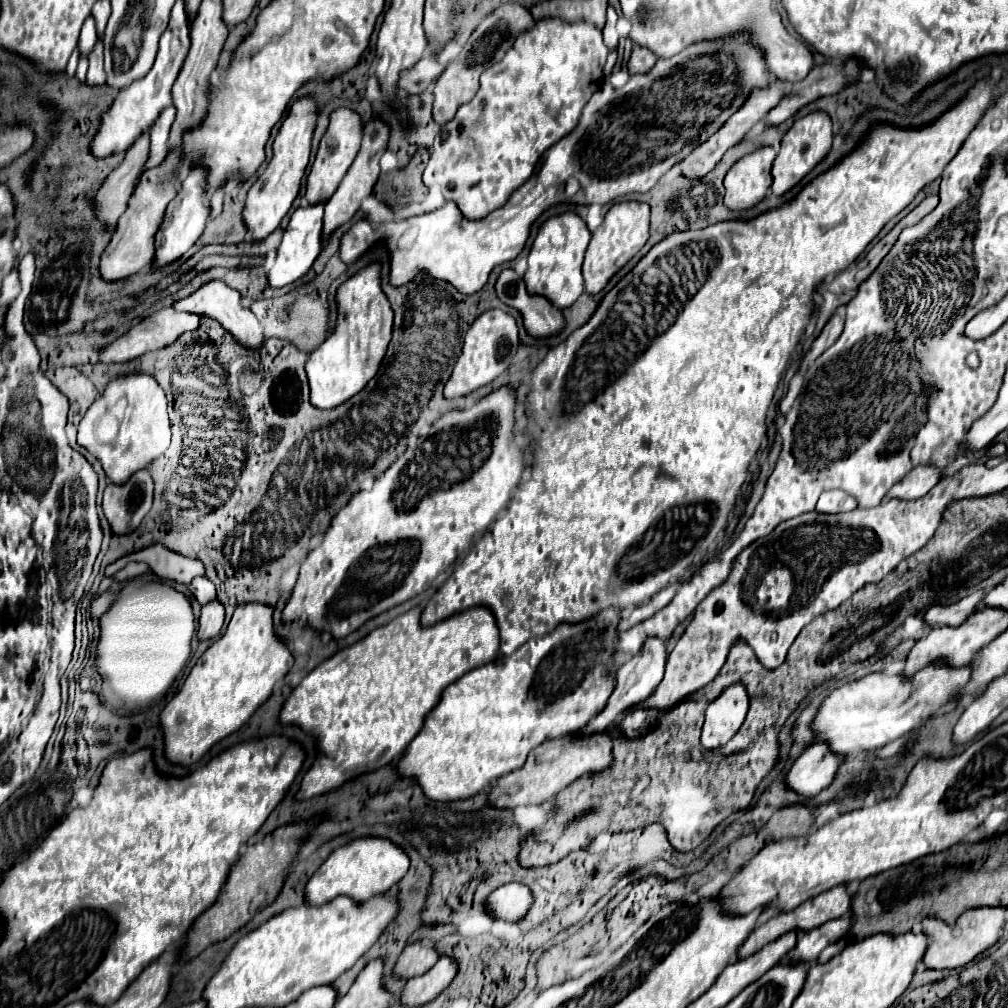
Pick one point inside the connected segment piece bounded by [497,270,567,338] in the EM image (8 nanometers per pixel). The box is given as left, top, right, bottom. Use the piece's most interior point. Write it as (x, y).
(541, 319)

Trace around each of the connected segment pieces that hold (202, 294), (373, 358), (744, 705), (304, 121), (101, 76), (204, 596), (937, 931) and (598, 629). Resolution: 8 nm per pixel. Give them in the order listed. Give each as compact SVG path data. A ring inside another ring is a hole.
M209 282L209 284L201 286L189 298L175 302L173 308L175 310L183 310L183 312L191 312L191 314L199 314L199 316L209 316L209 318L217 320L241 346L245 346L249 350L263 348L265 334L263 334L263 328L257 322L255 314L249 308L241 306L241 296L233 288L229 288L227 284L223 284L223 282Z
M379 264L363 268L359 274L349 278L337 292L337 328L327 336L319 348L309 354L305 372L309 378L309 400L315 408L331 410L361 392L367 382L377 374L393 328L393 310L381 290Z
M729 686L725 694L707 706L701 734L701 746L715 750L725 746L741 728L749 710L749 698L743 686Z
M311 98L297 100L287 118L281 124L281 130L273 142L273 158L267 164L265 172L257 178L257 182L249 188L247 202L243 208L243 224L247 232L251 234L249 242L263 242L283 220L283 216L289 212L293 200L299 194L301 178L305 174L305 168L309 164L309 152L311 152L311 134L317 122L317 106Z
M97 42L95 50L89 56L89 70L87 70L87 86L103 86L105 84L105 70L103 70L103 44Z
M197 576L197 578L189 584L189 592L191 592L191 596L195 596L195 600L197 600L201 606L217 598L213 582L211 582L209 578L205 578L205 576Z
M977 908L959 916L955 924L943 924L937 918L921 920L921 932L929 938L925 958L921 960L929 970L953 970L971 962L977 954L989 950L999 940L999 932L1005 924L1005 908Z
M607 608L603 614L599 614L593 620L581 622L581 624L561 624L557 626L551 634L541 636L541 638L531 638L527 644L523 644L517 652L513 652L511 656L497 656L493 662L475 668L473 672L467 672L465 676L461 676L457 682L449 684L449 688L445 688L445 692L441 694L441 700L437 704L437 708L433 712L429 712L429 720L425 722L425 728L421 728L421 732L417 734L417 740L413 740L413 744L409 744L409 748L403 752L401 760L397 762L397 774L401 778L415 778L417 784L421 784L425 796L429 796L431 800L439 800L439 802L451 802L451 800L461 800L461 798L471 798L477 792L481 792L487 784L491 784L493 780L521 768L521 764L525 764L527 754L537 748L537 744L543 744L545 740L553 740L553 736L565 736L565 732L575 732L579 730L583 724L587 724L593 716L597 716L597 712L601 712L601 708L605 708L607 698L613 692L613 678L605 676L605 664L607 660L613 658L613 644L617 640L617 624L619 624L619 612L613 608Z

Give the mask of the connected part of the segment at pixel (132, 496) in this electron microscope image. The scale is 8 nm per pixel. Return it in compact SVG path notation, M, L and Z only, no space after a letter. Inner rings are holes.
M139 470L123 486L107 484L103 494L103 514L113 534L129 534L137 530L151 508L153 480L149 470Z

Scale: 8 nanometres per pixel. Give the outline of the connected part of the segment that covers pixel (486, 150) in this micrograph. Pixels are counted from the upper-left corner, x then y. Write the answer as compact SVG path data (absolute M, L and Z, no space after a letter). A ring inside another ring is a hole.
M561 20L537 22L529 32L515 40L513 48L499 64L491 66L481 76L481 88L475 98L461 106L453 120L441 126L423 172L425 186L439 186L445 200L455 202L467 220L481 220L501 208L509 196L531 178L543 152L577 126L583 106L603 82L605 60L607 48L601 30L595 26L587 22L565 24Z

